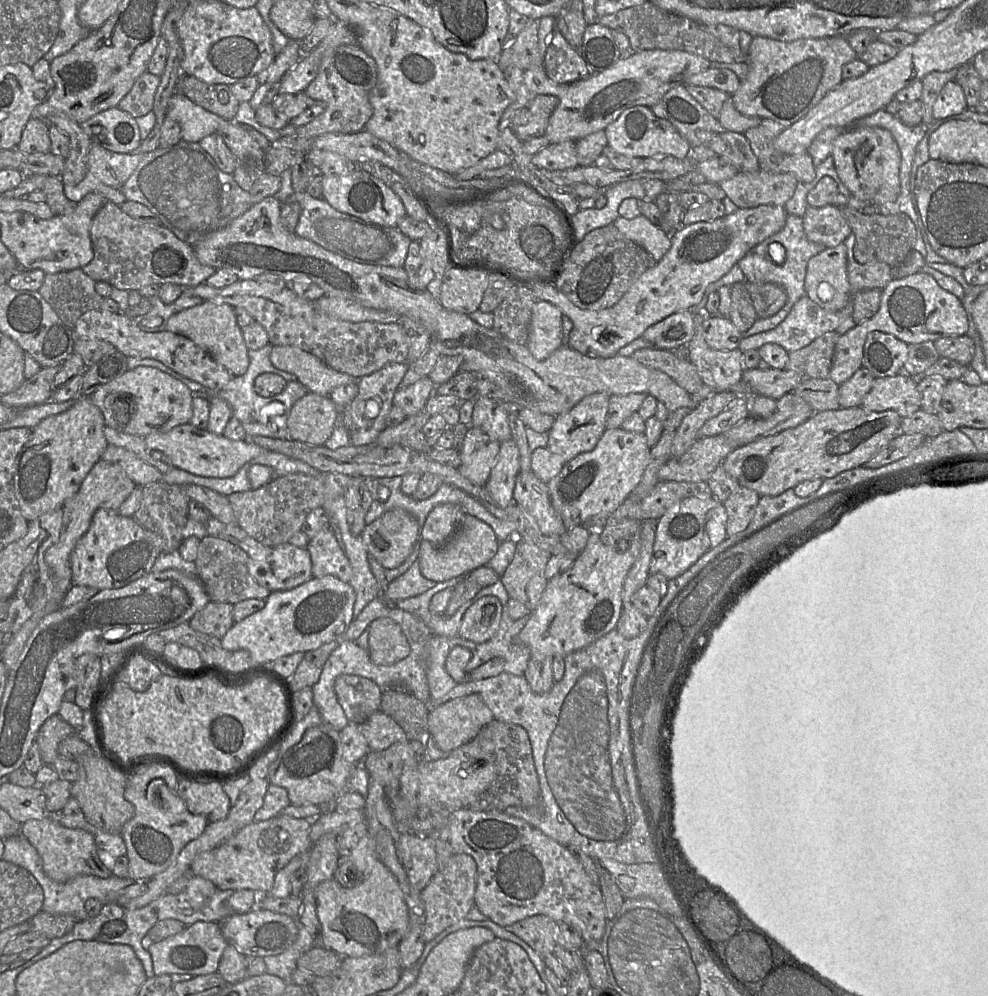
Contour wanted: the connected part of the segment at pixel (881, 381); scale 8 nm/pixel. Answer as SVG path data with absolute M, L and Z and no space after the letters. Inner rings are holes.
M907 374L877 378L860 406L875 412L895 410L901 418L908 417L921 408L917 379Z

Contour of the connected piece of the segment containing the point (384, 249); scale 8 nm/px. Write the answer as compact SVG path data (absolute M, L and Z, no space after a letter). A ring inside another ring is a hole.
M294 192L290 201L298 202L301 213L295 228L296 235L311 240L324 249L347 260L374 266L404 268L410 238L397 228L381 226L335 210L323 198L304 192Z

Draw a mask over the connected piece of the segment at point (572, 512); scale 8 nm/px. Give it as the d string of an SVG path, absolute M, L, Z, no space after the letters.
M623 428L605 429L596 446L566 462L561 471L548 483L551 503L567 530L585 525L598 530L611 522L606 520L641 480L649 461L650 448L644 433Z

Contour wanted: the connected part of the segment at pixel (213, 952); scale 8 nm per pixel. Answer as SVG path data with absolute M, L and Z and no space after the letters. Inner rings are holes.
M197 921L175 935L159 942L153 942L148 948L156 975L190 974L206 975L217 972L223 951L229 942L223 936L220 923Z

